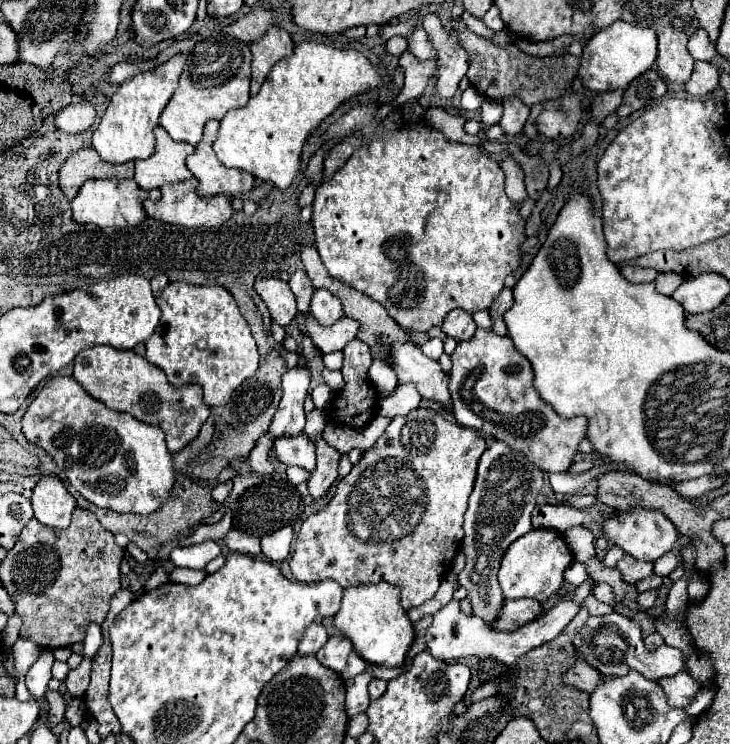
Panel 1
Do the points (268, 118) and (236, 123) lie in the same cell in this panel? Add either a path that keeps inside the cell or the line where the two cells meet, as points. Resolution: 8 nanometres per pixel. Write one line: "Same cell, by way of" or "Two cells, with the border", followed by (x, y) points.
Same cell, by way of (252, 124)

